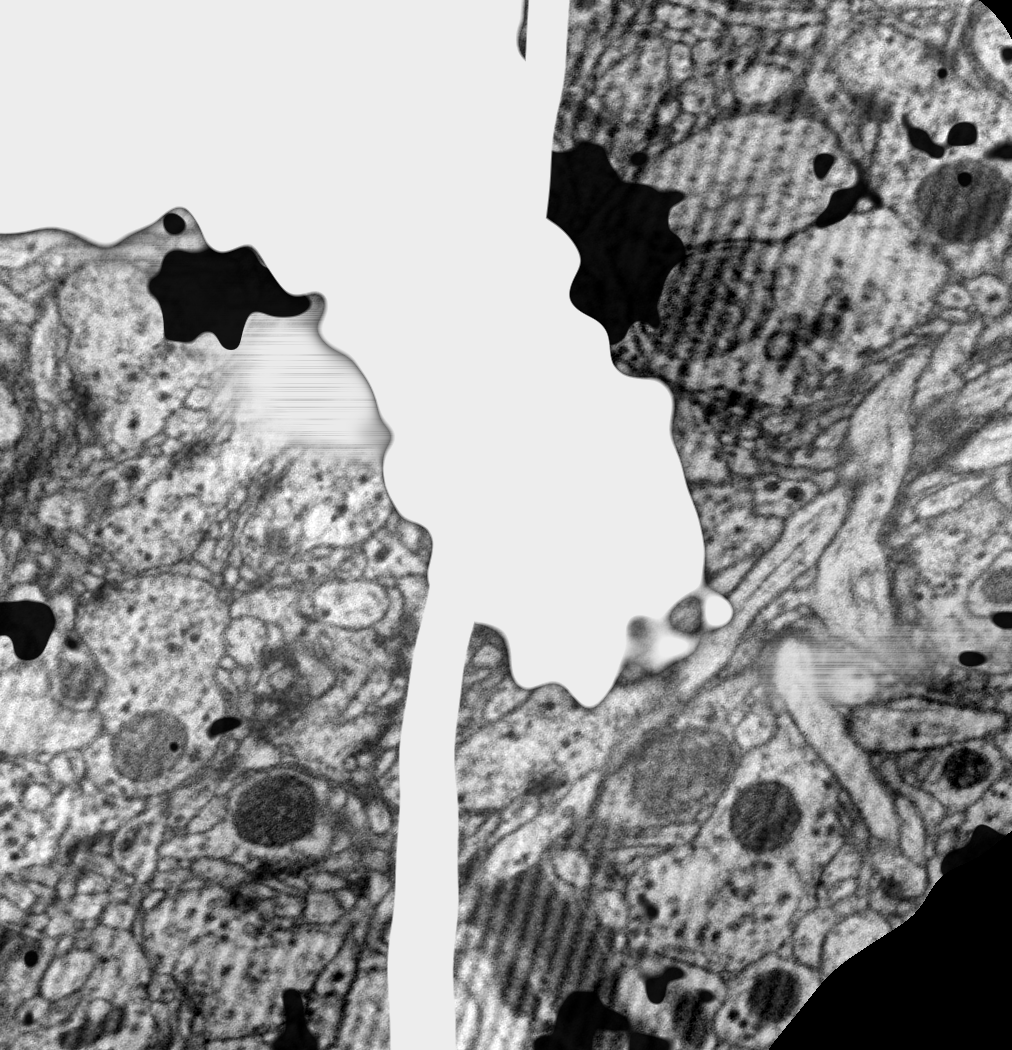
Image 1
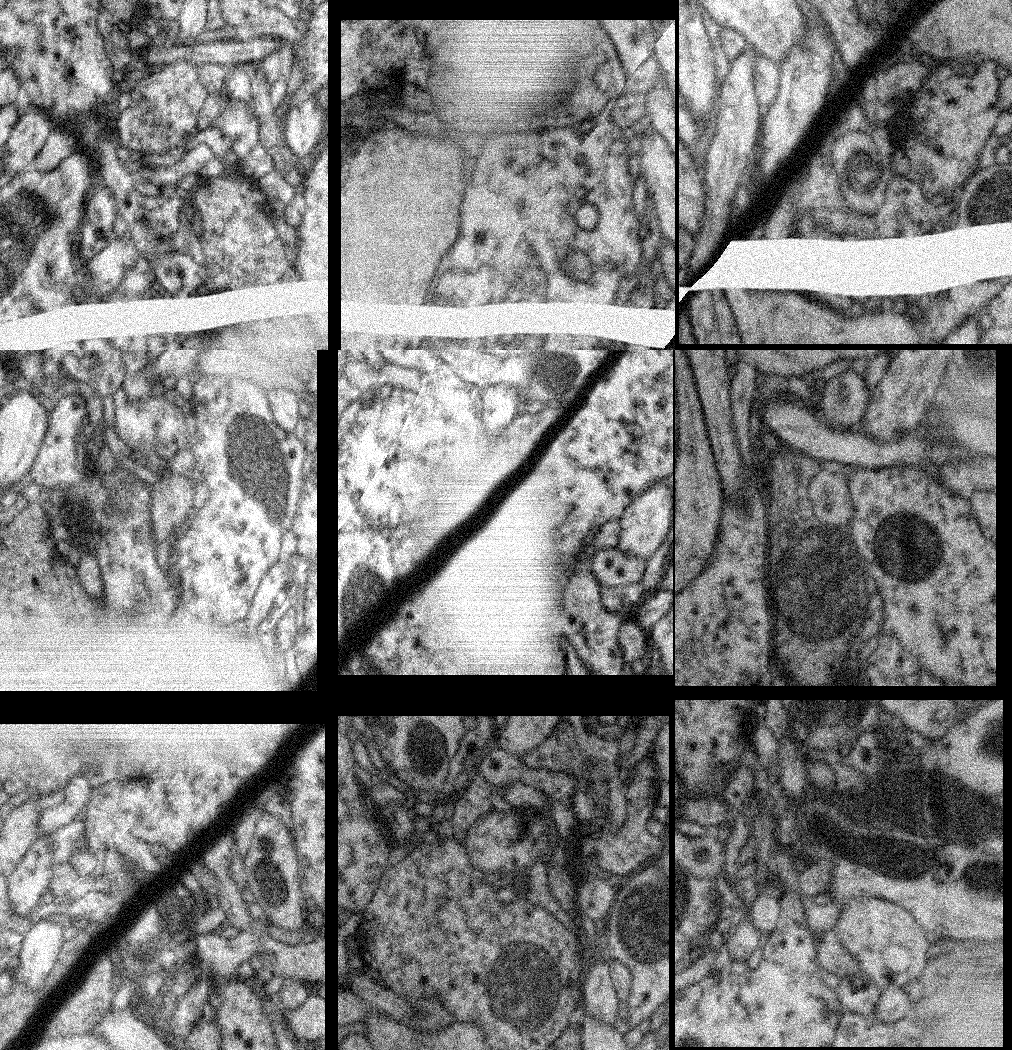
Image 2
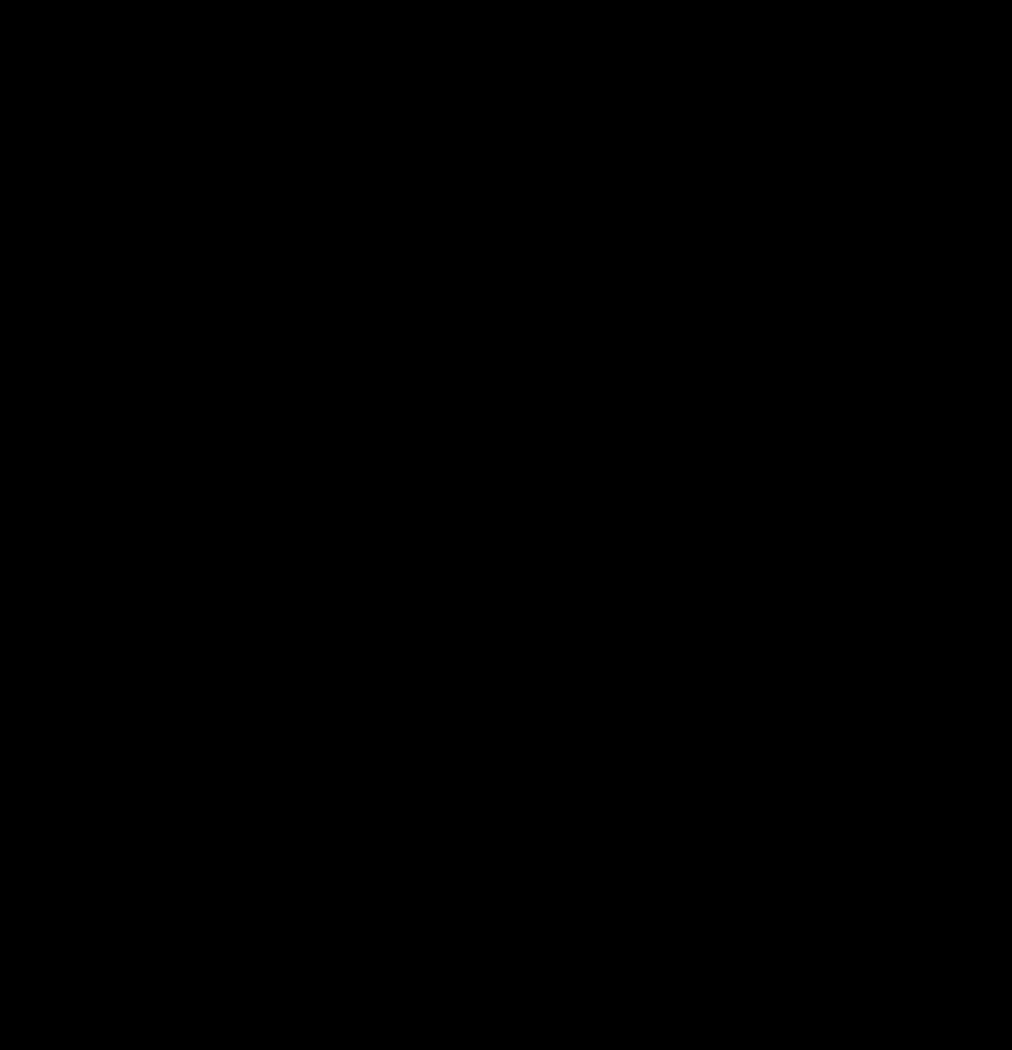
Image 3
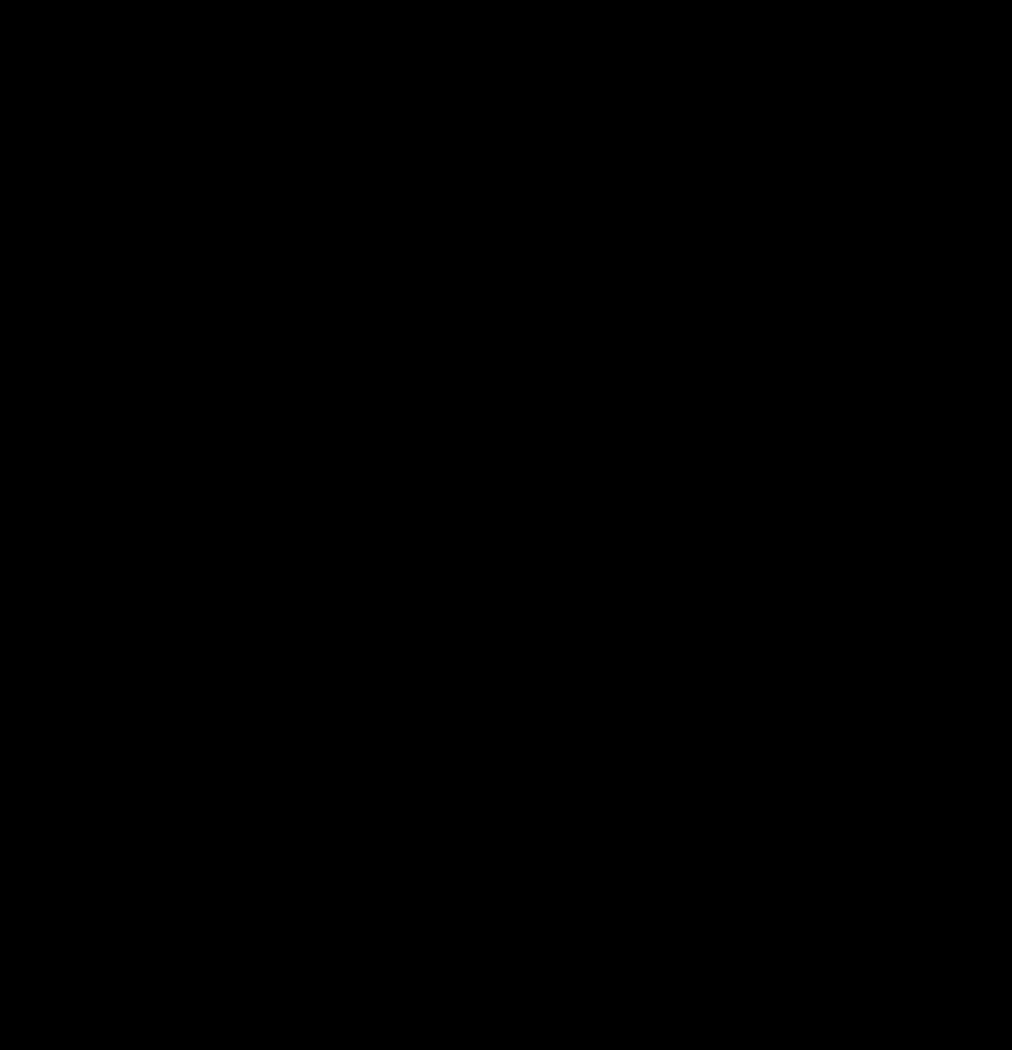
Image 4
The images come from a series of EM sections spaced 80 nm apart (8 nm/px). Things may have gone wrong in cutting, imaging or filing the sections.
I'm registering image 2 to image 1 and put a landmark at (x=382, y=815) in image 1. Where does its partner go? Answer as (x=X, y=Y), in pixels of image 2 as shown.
(x=726, y=814)

